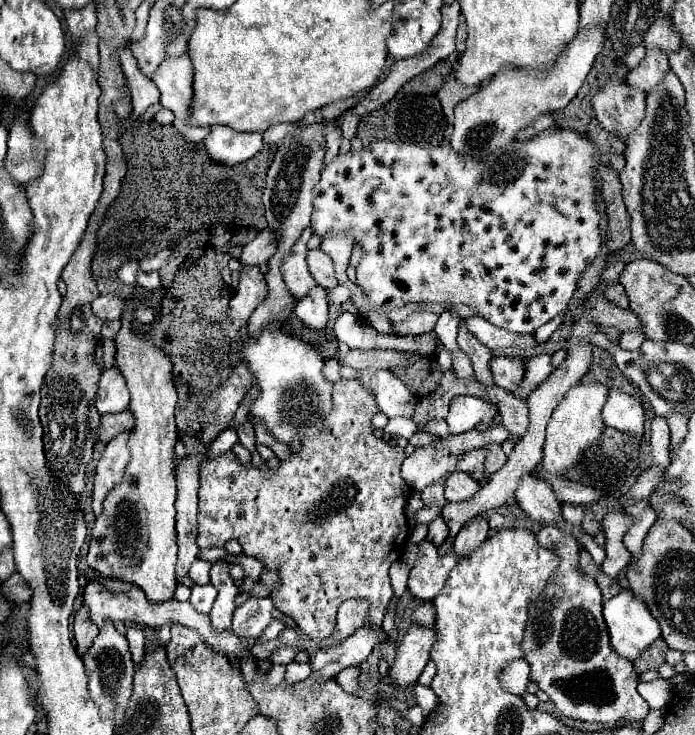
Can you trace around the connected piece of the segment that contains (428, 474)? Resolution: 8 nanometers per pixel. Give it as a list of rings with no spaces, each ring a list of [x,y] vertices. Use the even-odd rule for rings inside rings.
[[[440,441],[418,447],[402,463],[402,477],[414,491],[422,491],[428,485],[444,481],[444,477],[454,473],[458,457],[438,451],[438,443]]]

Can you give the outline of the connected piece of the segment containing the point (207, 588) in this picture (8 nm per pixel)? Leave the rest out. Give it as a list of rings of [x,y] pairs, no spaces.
[[[208,583],[208,585],[194,585],[194,587],[192,587],[192,595],[190,595],[188,601],[192,603],[192,607],[194,607],[198,613],[208,615],[214,599],[216,599],[216,589]]]

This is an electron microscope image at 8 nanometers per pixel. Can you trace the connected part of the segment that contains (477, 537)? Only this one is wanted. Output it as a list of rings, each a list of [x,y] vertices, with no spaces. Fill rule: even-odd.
[[[476,517],[468,525],[464,525],[464,529],[460,529],[460,533],[456,535],[454,551],[460,557],[468,557],[478,545],[486,541],[486,537],[488,537],[488,521],[484,517]]]

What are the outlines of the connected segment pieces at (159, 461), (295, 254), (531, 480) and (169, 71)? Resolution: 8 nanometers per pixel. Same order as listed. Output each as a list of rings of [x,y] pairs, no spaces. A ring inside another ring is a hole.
[[[132,299],[126,301],[124,313],[122,313],[122,329],[116,335],[116,365],[122,371],[128,391],[130,391],[130,411],[136,417],[136,427],[130,433],[128,449],[130,449],[130,463],[126,465],[124,471],[124,481],[116,485],[106,501],[104,501],[104,511],[96,519],[96,525],[92,529],[92,539],[90,539],[90,549],[88,549],[88,565],[96,569],[102,577],[106,579],[116,579],[124,583],[134,583],[138,585],[148,601],[152,603],[164,603],[174,599],[174,589],[176,589],[176,575],[174,575],[174,565],[176,565],[176,555],[178,555],[178,545],[176,545],[176,531],[174,531],[174,517],[176,517],[176,479],[174,479],[174,467],[176,467],[176,453],[174,445],[178,441],[176,435],[176,423],[174,423],[174,409],[176,409],[176,389],[172,383],[172,363],[166,357],[164,351],[152,345],[148,339],[148,333],[136,333],[132,331]]]
[[[308,227],[302,231],[302,237],[296,241],[296,245],[292,245],[292,253],[284,257],[284,265],[280,267],[280,271],[284,273],[284,283],[288,285],[288,291],[296,301],[300,301],[300,297],[306,297],[308,291],[316,285],[306,267],[306,243],[310,237],[312,229]]]
[[[534,475],[522,477],[520,485],[516,489],[516,501],[530,519],[554,523],[560,529],[564,529],[566,533],[572,533],[570,525],[566,521],[562,521],[562,507],[558,503],[558,499],[554,497],[552,487],[546,481],[542,481]]]
[[[188,55],[166,57],[150,79],[160,91],[160,105],[170,109],[176,115],[174,127],[178,129],[178,133],[186,141],[200,143],[210,133],[210,129],[186,125],[188,107],[192,99],[192,61],[190,57]]]

